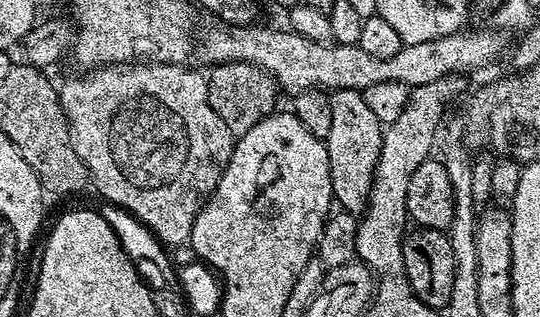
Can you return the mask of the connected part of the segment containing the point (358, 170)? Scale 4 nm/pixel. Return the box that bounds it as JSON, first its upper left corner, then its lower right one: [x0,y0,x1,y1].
[325,89,384,213]

